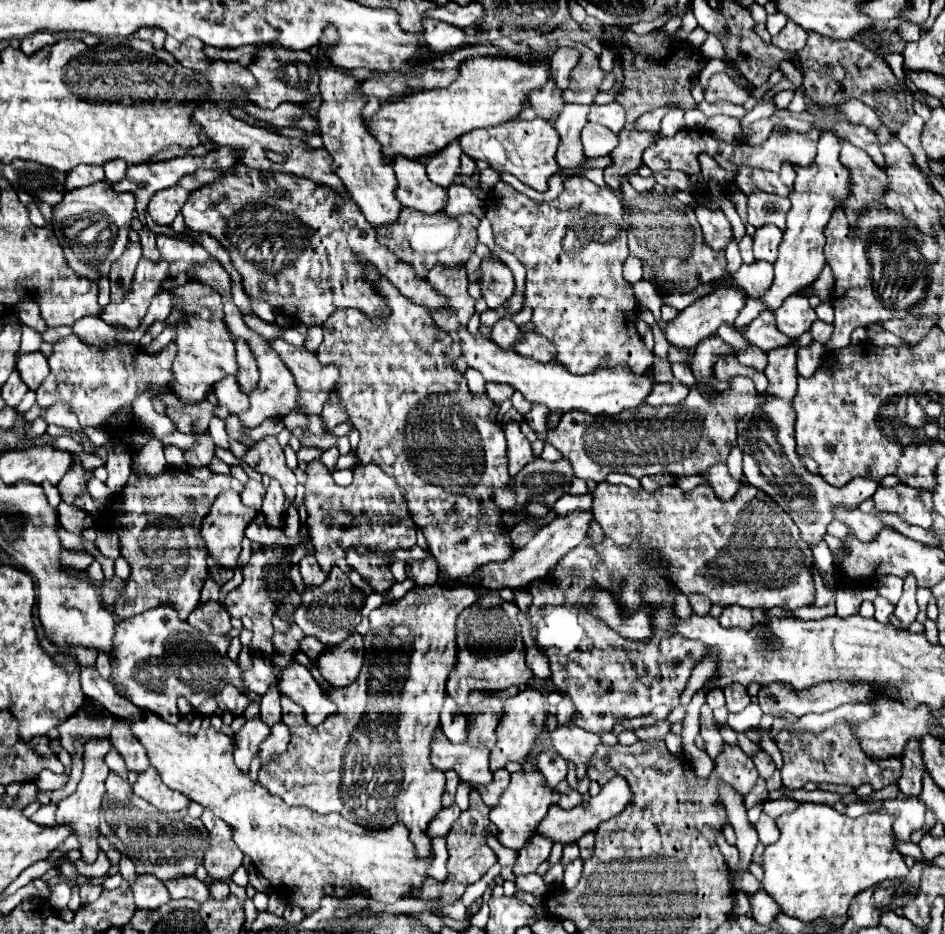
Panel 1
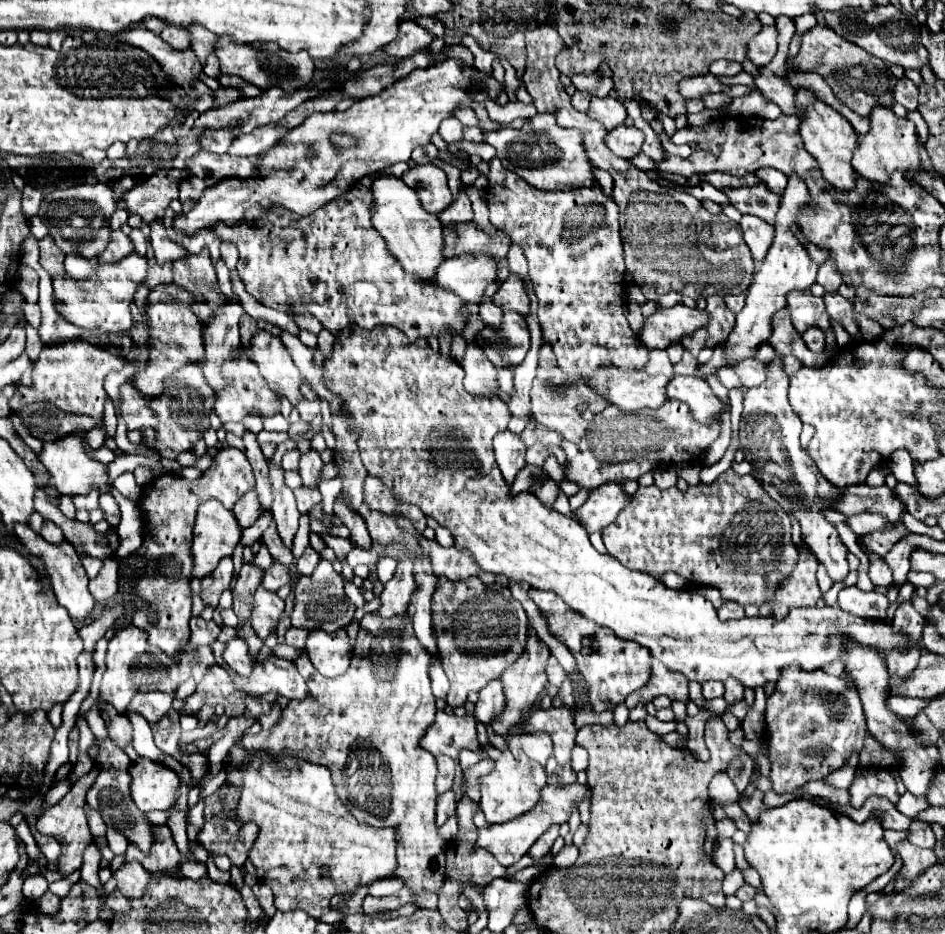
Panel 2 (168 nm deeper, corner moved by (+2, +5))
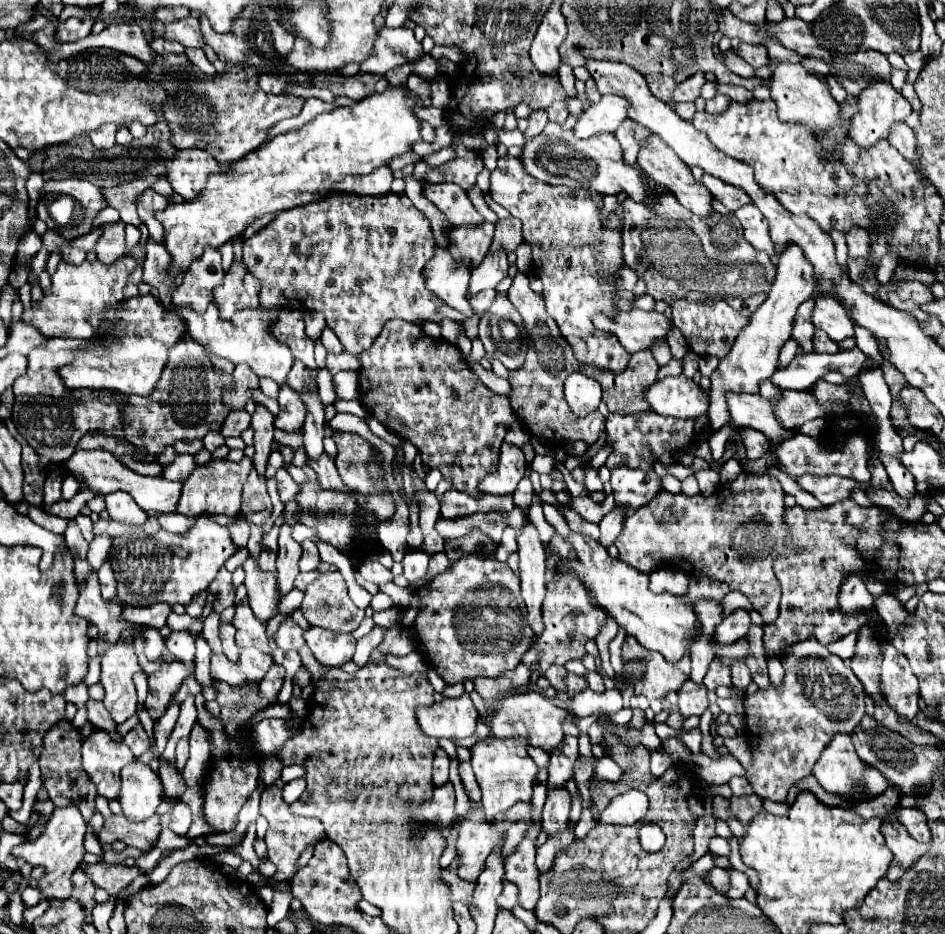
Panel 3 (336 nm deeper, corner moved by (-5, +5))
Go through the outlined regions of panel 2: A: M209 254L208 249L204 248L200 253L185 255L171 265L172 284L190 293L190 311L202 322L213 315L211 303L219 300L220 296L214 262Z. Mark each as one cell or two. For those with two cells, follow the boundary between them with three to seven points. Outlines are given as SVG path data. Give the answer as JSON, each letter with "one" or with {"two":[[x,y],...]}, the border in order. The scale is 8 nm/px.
{"A":"one"}

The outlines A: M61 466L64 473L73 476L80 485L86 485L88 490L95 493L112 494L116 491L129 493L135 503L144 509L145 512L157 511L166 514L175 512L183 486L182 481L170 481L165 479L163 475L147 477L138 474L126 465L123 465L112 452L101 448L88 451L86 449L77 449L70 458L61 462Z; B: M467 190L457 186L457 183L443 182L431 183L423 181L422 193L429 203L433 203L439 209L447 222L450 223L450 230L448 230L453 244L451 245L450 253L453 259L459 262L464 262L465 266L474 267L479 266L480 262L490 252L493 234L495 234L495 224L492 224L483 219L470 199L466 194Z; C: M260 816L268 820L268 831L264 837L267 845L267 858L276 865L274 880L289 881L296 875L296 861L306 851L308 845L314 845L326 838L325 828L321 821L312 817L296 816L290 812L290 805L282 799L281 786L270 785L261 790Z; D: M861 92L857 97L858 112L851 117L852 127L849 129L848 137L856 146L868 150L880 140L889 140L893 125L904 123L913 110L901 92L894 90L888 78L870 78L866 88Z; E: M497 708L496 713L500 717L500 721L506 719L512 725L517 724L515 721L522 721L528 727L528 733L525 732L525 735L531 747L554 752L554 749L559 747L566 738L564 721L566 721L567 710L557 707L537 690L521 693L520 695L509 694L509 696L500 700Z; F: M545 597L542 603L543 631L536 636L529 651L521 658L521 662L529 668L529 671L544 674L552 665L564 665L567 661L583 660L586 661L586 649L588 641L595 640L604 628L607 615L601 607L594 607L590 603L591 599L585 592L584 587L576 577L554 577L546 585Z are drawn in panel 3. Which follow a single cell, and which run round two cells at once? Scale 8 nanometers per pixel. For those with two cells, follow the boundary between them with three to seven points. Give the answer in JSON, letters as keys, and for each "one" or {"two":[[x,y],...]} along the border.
{"A":"one","B":{"two":[[484,220],[478,225],[451,226]]},"C":"one","D":"one","E":"one","F":"one"}

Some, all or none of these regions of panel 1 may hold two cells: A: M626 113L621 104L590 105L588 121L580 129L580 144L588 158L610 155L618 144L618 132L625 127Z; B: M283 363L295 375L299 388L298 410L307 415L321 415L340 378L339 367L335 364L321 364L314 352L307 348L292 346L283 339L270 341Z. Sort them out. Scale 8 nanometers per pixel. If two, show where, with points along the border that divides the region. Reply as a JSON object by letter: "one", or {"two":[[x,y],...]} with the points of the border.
{"A":{"two":[[588,121],[602,124],[617,133]]},"B":"one"}

